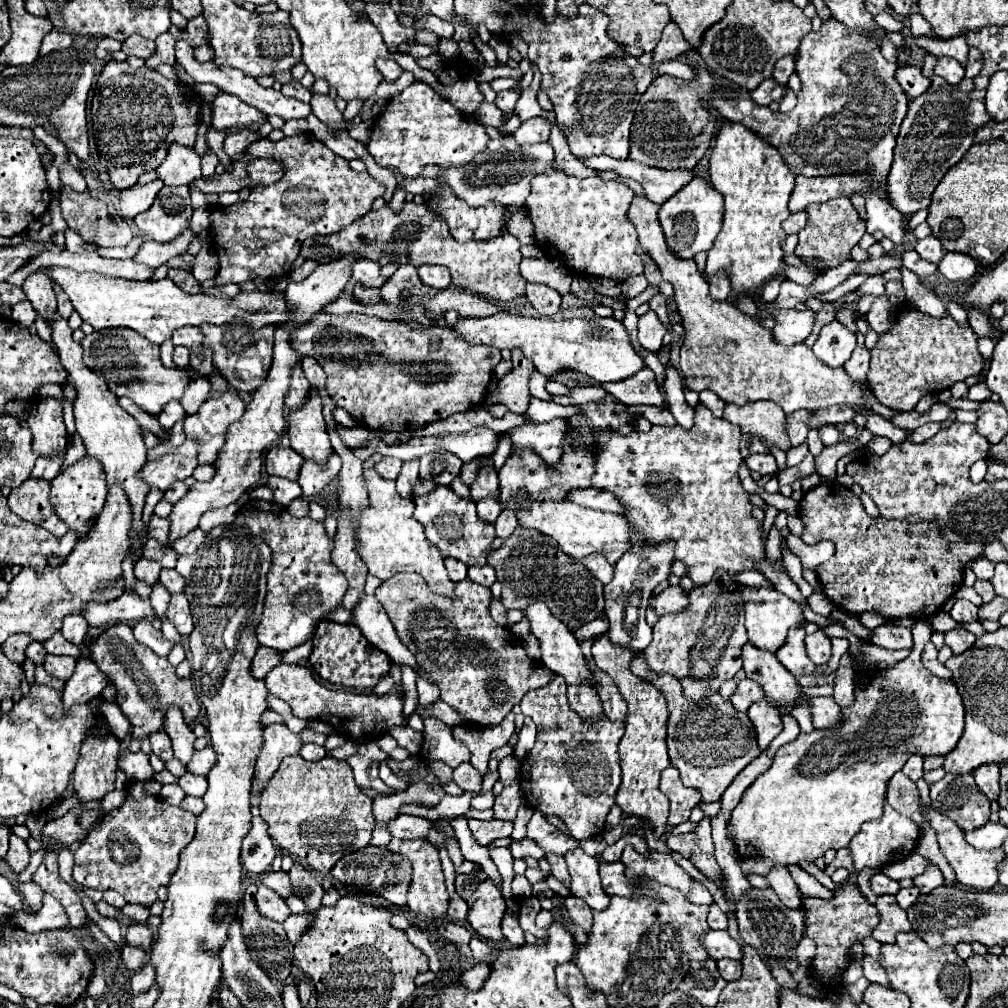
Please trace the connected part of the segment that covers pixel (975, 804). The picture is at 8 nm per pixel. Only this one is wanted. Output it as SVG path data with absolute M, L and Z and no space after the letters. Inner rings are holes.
M946 774L929 789L932 806L954 820L964 832L976 830L988 822L990 800L980 792L972 774ZM950 786L958 792L950 794Z

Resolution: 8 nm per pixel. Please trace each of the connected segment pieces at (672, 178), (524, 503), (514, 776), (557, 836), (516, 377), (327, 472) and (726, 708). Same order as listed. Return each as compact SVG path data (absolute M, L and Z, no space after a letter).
M592 156L588 162L588 168L594 170L610 170L610 172L622 172L624 178L632 178L642 184L646 198L652 200L654 204L664 204L672 194L676 194L682 186L686 186L692 176L696 174L694 170L678 168L678 170L662 170L662 168L652 168L634 160L614 160L608 156Z
M520 488L516 496L510 498L514 504L514 514L522 528L538 530L550 538L554 538L560 548L572 556L588 556L588 554L604 554L610 564L616 564L620 556L630 548L630 534L628 534L628 520L622 514L610 512L596 512L588 508L576 508L576 504L568 504L568 500L532 500L528 498L526 490Z
M508 756L508 758L504 758L504 760L500 762L498 774L500 774L500 782L504 784L504 788L508 788L508 786L512 786L512 784L520 778L520 768L518 768L518 764Z
M534 812L534 816L526 824L526 836L536 840L536 844L544 852L554 852L554 854L564 854L578 846L578 840L570 838L568 834L562 834L556 826L552 826L544 818L542 812Z
M520 350L512 352L512 372L498 382L498 394L490 394L486 404L506 404L516 414L524 414L530 404L530 390L528 382L536 372L534 364L520 354Z
M334 452L334 456L330 456L328 468L316 468L314 464L304 462L298 472L298 484L302 486L304 496L306 498L316 496L328 482L332 482L338 476L340 468L342 468L342 460L340 460L340 456L336 456L336 452Z
M638 652L636 660L632 662L632 672L644 680L650 680L666 696L670 710L666 742L670 764L680 770L680 780L686 786L696 788L702 794L702 802L718 802L732 780L744 770L744 766L760 756L752 722L746 714L736 712L730 700L724 700L720 694L712 694L700 702L686 700L680 682L674 676L656 676L648 664L644 664L642 652Z

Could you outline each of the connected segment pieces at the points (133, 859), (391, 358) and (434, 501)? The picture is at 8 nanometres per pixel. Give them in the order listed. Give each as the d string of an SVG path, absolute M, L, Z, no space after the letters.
M132 782L126 788L126 798L120 808L108 812L102 816L102 820L88 832L88 836L82 840L80 848L74 854L74 880L86 888L96 890L116 890L120 892L126 902L130 904L142 904L152 906L156 900L156 892L160 886L166 886L172 878L172 874L178 868L178 856L180 850L192 840L194 836L196 818L190 812L184 812L180 806L170 806L162 798L152 796L146 792L144 782Z
M358 312L316 314L316 318L292 334L292 348L296 348L300 356L314 356L324 366L328 374L326 390L340 408L348 410L358 424L384 432L416 432L430 422L474 410L478 404L482 406L494 366L502 360L500 350L484 344L472 346L452 328L418 326L398 320L390 322Z
M440 486L426 496L414 498L414 518L424 524L428 540L444 558L456 558L466 566L486 564L486 554L490 552L490 544L494 540L494 526L476 516L476 504L472 500L456 496L448 486Z

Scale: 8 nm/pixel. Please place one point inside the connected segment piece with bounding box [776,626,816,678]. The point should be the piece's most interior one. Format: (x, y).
(793, 656)

